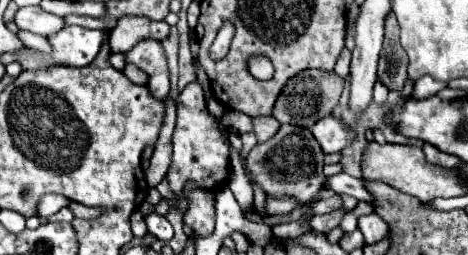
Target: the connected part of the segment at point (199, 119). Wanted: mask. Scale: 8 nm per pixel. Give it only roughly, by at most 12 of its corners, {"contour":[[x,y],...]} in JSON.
{"contour":[[202,88],[178,96],[170,188],[186,212],[186,180],[218,190],[228,146],[212,122]]}

